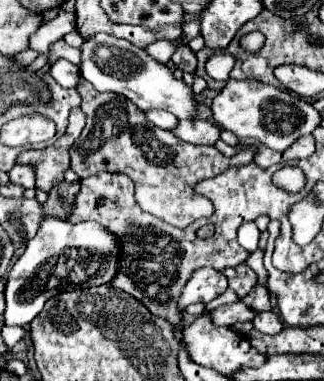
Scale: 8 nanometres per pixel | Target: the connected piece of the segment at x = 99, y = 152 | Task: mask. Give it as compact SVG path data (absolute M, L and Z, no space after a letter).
M79 77L77 91L81 95L81 109L87 117L85 129L79 139L69 149L71 169L81 177L91 177L99 171L125 173L135 183L135 199L143 211L161 217L175 227L187 227L201 217L211 217L215 213L213 203L193 191L195 183L201 179L211 179L229 167L249 165L253 161L253 147L245 145L233 159L219 153L215 147L191 145L157 129L145 113L141 113L129 99L117 93L101 93Z

